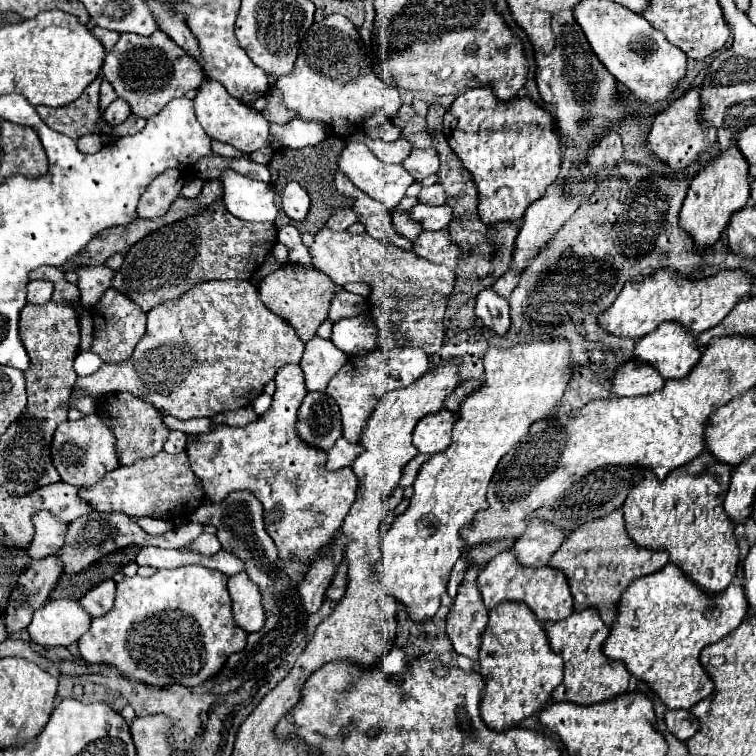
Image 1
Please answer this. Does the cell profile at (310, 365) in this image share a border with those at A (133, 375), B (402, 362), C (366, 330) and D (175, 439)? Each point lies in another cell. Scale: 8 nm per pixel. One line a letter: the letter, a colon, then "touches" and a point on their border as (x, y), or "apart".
A: touches (302, 353)
B: touches (335, 374)
C: touches (338, 348)
D: apart

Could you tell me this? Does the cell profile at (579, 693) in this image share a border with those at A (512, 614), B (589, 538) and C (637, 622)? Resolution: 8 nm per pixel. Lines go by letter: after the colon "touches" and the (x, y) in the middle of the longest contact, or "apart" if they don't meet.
A: touches (558, 654)
B: touches (598, 612)
C: touches (613, 658)

